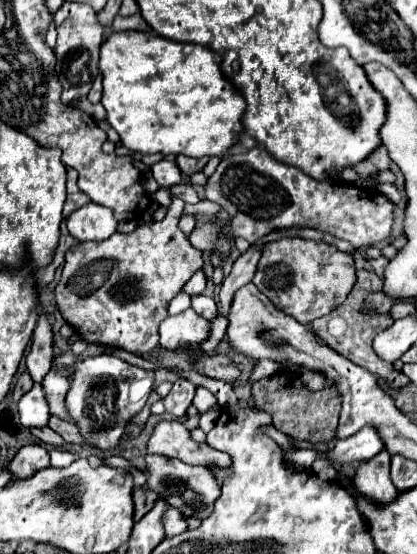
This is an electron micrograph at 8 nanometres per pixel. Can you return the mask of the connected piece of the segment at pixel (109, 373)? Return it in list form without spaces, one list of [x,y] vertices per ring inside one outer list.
[[[114,355],[88,357],[76,365],[76,373],[66,395],[66,407],[80,433],[90,439],[96,449],[116,449],[124,435],[124,425],[144,407],[152,385],[154,371],[140,369]]]

